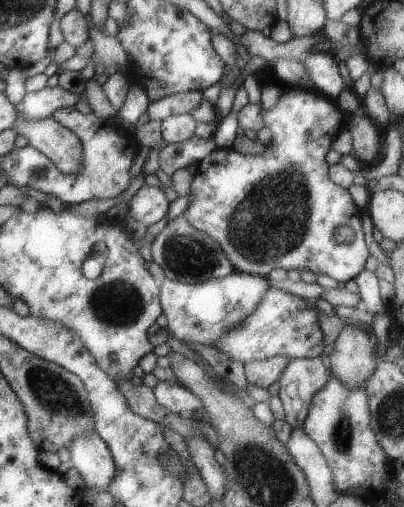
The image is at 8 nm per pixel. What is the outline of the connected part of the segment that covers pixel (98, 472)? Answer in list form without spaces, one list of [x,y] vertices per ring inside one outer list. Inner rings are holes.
[[[96,432],[76,437],[68,448],[73,467],[84,486],[95,491],[106,491],[115,473],[115,464],[107,446]]]

